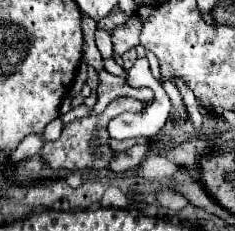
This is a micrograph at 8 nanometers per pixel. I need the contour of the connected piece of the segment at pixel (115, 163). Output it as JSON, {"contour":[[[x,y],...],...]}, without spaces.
{"contour":[[[137,144],[125,152],[117,152],[115,158],[111,160],[111,170],[113,172],[127,172],[139,168],[139,164],[145,160],[145,156],[151,152],[149,144]]]}

